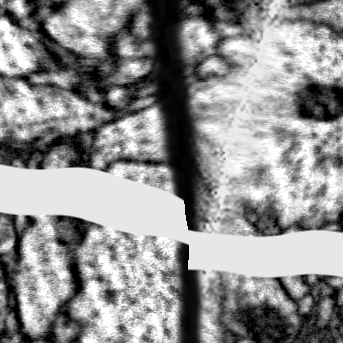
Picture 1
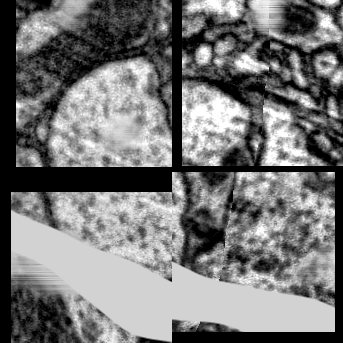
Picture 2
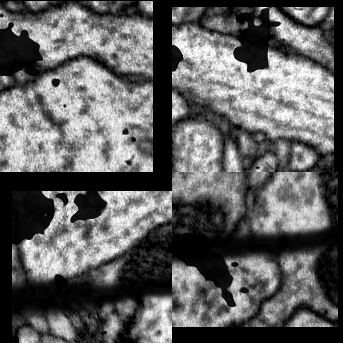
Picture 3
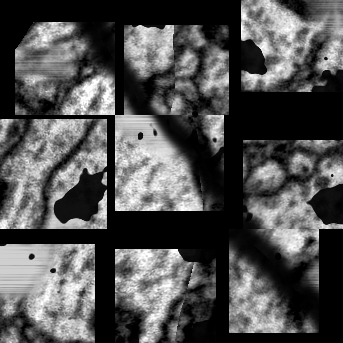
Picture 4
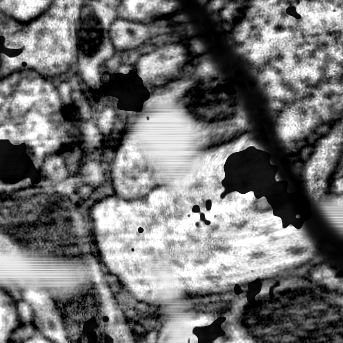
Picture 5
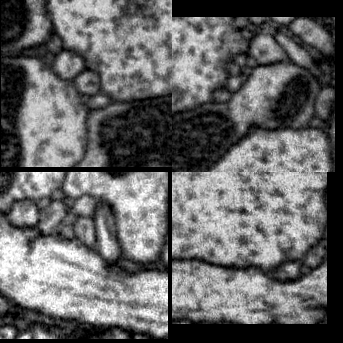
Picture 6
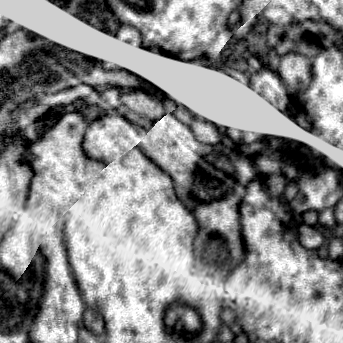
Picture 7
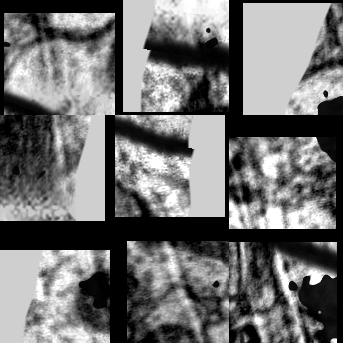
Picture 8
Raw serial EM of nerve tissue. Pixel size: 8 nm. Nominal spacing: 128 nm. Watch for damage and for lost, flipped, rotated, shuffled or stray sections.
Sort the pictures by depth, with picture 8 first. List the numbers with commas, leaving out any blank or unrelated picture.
8, 1, 6, 3, 4, 7, 5, 2

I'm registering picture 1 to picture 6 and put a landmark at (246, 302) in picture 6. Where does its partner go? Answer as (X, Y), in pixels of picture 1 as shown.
(36, 289)

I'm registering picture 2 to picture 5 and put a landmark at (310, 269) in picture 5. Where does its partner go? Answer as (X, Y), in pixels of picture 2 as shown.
(62, 342)

